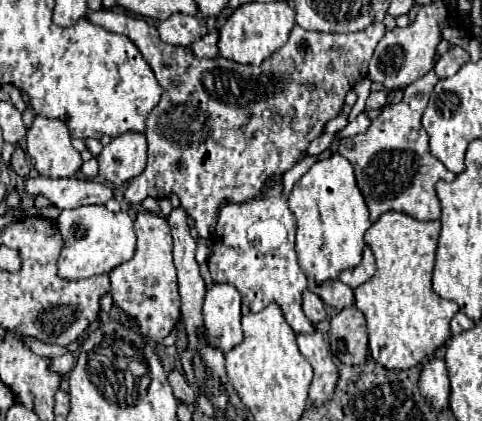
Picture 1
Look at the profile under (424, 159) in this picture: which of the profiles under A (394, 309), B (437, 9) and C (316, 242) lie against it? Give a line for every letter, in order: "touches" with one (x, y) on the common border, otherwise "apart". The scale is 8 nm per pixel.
A: touches (407, 215)
B: touches (418, 79)
C: touches (356, 182)

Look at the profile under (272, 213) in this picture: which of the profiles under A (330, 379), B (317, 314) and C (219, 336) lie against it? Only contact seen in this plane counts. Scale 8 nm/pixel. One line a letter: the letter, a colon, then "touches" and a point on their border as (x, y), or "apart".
A: touches (306, 332)
B: touches (303, 310)
C: touches (231, 285)

